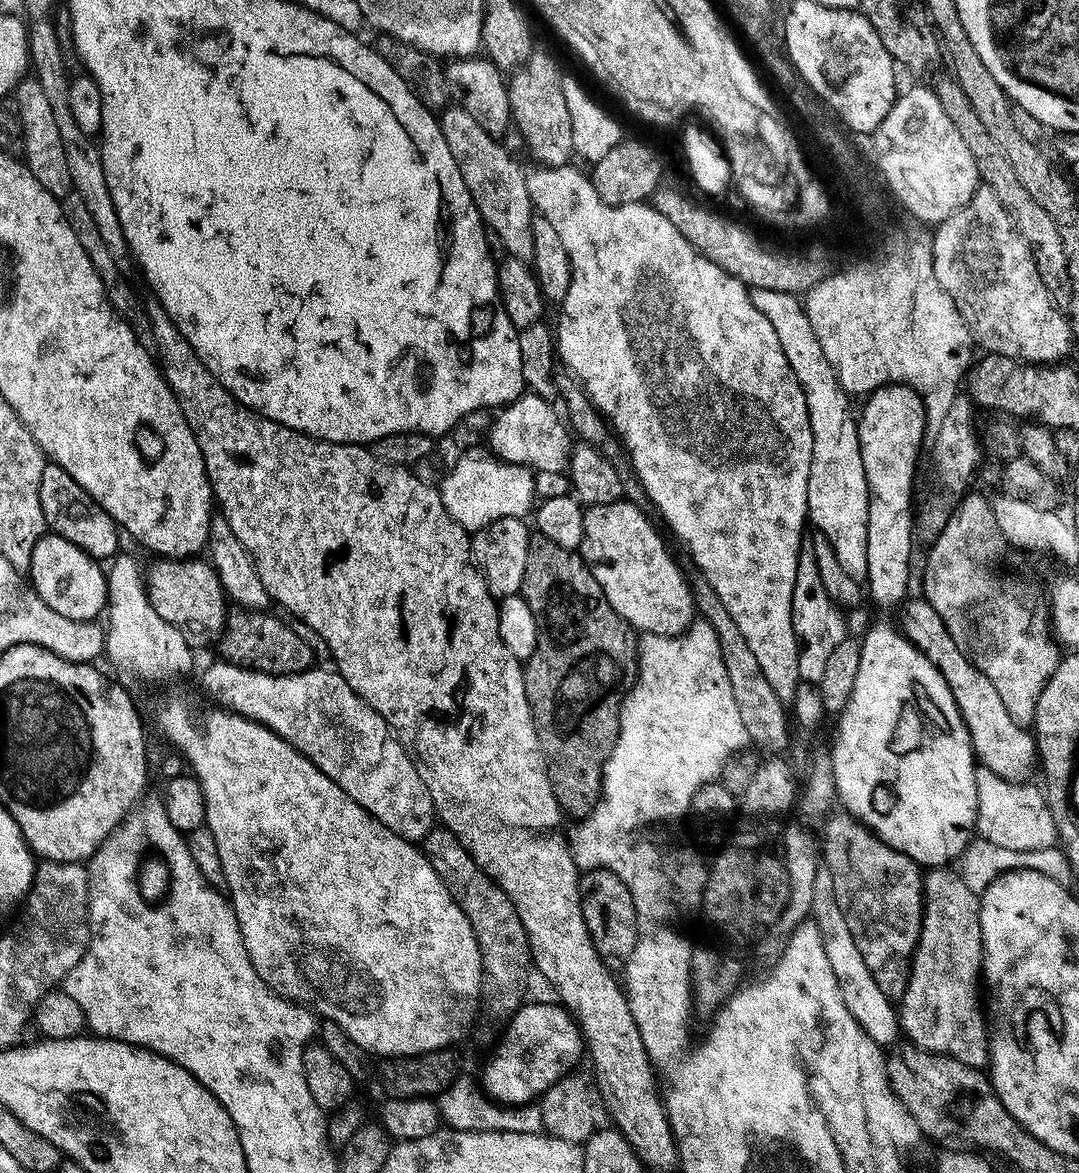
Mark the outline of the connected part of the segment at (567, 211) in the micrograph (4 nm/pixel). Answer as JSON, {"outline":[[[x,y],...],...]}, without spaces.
{"outline":[[[571,163],[563,164],[557,168],[536,166],[533,167],[533,172],[531,170],[527,173],[525,178],[533,209],[539,215],[544,216],[546,222],[550,222],[550,226],[554,226],[554,230],[558,230],[558,238],[562,238],[562,246],[566,246],[566,254],[570,258],[570,270],[572,271],[570,274],[570,290],[566,290],[564,300],[558,304],[560,317],[557,318],[556,324],[554,323],[554,348],[558,353],[559,363],[561,365],[564,363],[577,376],[573,377],[584,389],[585,394],[592,399],[592,405],[596,407],[597,412],[601,413],[610,425],[611,431],[618,437],[623,451],[624,448],[628,451],[628,460],[632,463],[632,468],[636,471],[636,476],[640,479],[645,494],[652,499],[653,506],[660,511],[660,516],[668,523],[669,530],[688,547],[688,552],[692,555],[697,570],[700,571],[699,575],[712,587],[714,594],[718,594],[718,598],[722,598],[722,606],[726,606],[730,618],[734,618],[738,630],[742,630],[742,638],[746,638],[746,646],[750,646],[754,658],[758,658],[758,666],[762,666],[762,674],[766,674],[766,682],[770,682],[770,686],[774,688],[774,694],[778,694],[780,701],[790,702],[795,698],[797,687],[801,683],[798,672],[798,642],[795,638],[794,626],[791,624],[791,595],[794,594],[800,543],[806,532],[804,531],[804,524],[806,525],[808,520],[808,479],[810,478],[810,458],[814,450],[814,434],[810,430],[810,414],[806,406],[806,394],[802,394],[802,386],[798,382],[798,378],[794,378],[794,370],[790,370],[790,362],[786,362],[786,354],[782,354],[782,342],[778,342],[778,334],[774,334],[774,326],[770,326],[766,314],[762,314],[762,310],[758,310],[758,306],[754,306],[752,293],[741,280],[726,274],[726,270],[722,270],[717,264],[710,262],[710,258],[706,258],[701,252],[697,252],[694,246],[690,246],[690,242],[686,242],[686,238],[682,238],[682,234],[676,229],[674,222],[670,222],[662,214],[658,214],[658,210],[652,207],[651,203],[641,202],[610,206],[606,202],[602,202],[602,198],[598,198],[598,190],[594,190],[591,179],[585,173],[583,176],[578,169],[572,167]]]}

